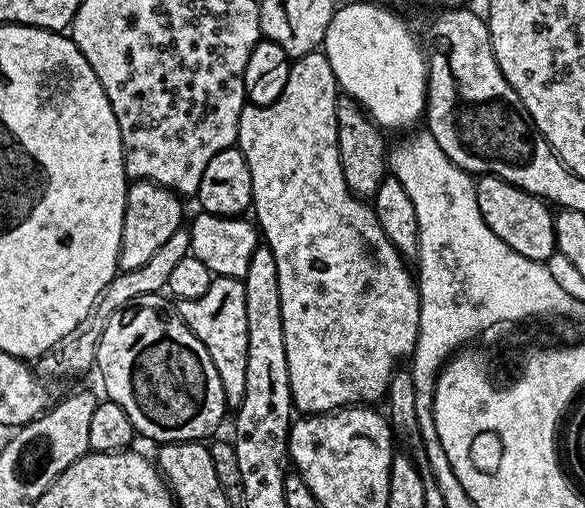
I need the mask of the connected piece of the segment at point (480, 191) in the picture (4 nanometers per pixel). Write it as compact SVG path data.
M491 173L482 174L475 181L475 194L481 219L485 219L489 231L493 231L497 239L509 243L509 247L513 247L517 255L546 263L557 252L553 209L542 197L534 197L529 191L500 177L494 177Z

